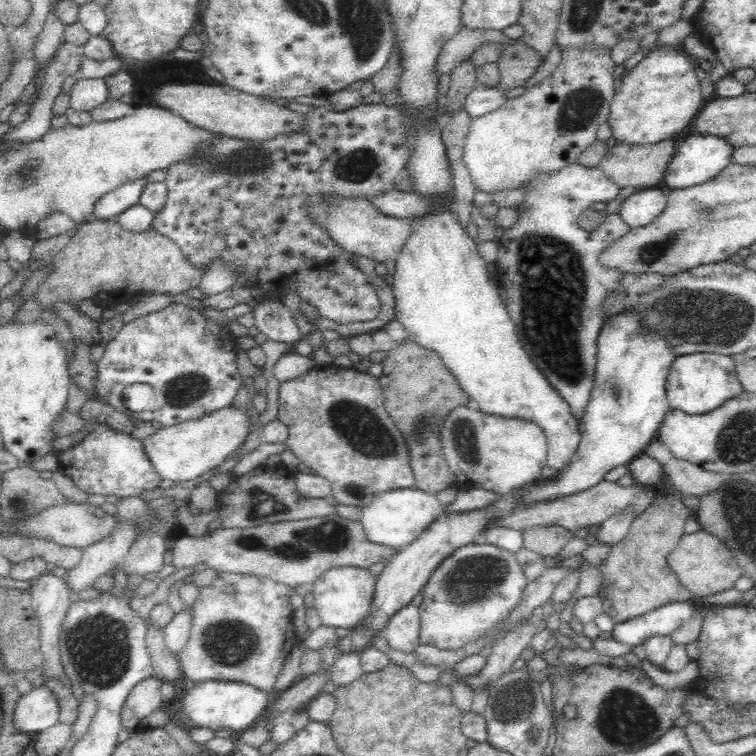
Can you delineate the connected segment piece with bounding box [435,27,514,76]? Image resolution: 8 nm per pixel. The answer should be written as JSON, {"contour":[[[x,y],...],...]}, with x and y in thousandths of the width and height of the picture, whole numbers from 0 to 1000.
{"contour":[[[612,36],[585,63],[575,85],[579,99],[597,99],[606,86],[620,78],[640,58],[680,58],[680,53],[671,50],[664,41]]]}

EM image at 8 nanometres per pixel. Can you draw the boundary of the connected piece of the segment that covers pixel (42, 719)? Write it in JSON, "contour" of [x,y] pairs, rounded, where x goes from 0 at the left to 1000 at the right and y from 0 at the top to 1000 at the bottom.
{"contour":[[[58,906],[44,910],[24,925],[19,960],[26,968],[45,972],[78,954],[78,934],[71,917]]]}

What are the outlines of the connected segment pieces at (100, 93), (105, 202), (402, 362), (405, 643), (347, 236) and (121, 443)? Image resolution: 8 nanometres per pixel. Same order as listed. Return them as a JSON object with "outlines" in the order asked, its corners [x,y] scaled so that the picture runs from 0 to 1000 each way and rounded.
{"outlines":[[[[103,103],[93,120],[91,143],[103,148],[118,148],[140,132],[144,132],[144,123],[138,104]]],[[[192,235],[176,238],[142,254],[124,270],[122,288],[127,288],[126,291],[151,290],[155,283],[183,270],[183,263],[187,261],[189,249],[194,241]]],[[[544,450],[520,454],[505,476],[507,493],[501,504],[508,522],[508,537],[524,566],[532,571],[537,590],[542,593],[541,610],[548,628],[548,644],[579,653],[595,642],[594,616],[589,610],[582,566],[597,542],[619,534],[622,525],[606,507],[606,501],[587,484],[583,471]]],[[[542,798],[524,808],[511,824],[504,841],[519,858],[546,862],[556,854],[554,803]]],[[[413,257],[407,259],[407,265],[402,267],[405,271],[405,284],[410,290],[415,290],[421,298],[431,303],[431,308],[447,321],[450,328],[456,329],[466,337],[484,339],[484,341],[491,341],[497,347],[513,347],[513,344],[524,344],[532,323],[537,320],[537,315],[542,312],[545,307],[545,292],[542,288],[524,288],[521,286],[513,286],[503,278],[497,276],[492,269],[484,262],[474,259],[474,262],[451,262],[451,259],[443,259],[443,257],[437,257],[437,259],[426,259],[422,262],[419,257]]],[[[135,560],[124,562],[123,569],[101,589],[77,599],[75,622],[89,627],[116,655],[185,657],[190,651],[206,649],[216,634],[200,615],[187,582]]]]}

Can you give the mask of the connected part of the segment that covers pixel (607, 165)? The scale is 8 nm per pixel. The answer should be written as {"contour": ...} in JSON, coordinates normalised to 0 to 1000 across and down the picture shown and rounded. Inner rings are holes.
{"contour":[[[890,183],[873,187],[870,190],[823,190],[816,188],[813,193],[806,196],[794,214],[792,222],[799,230],[820,249],[852,250],[869,247],[878,235],[881,222],[884,222],[890,205],[893,204],[894,188]]]}

